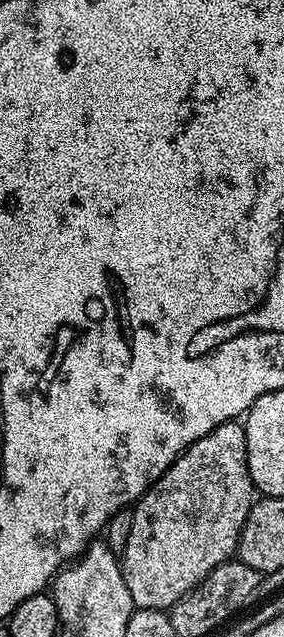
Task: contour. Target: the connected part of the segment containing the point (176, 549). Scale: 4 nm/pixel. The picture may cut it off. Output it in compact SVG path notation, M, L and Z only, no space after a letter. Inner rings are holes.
M227 420L222 426L210 430L210 434L206 434L202 438L195 440L193 444L160 475L155 484L136 501L132 508L134 522L130 525L130 538L126 538L126 546L124 547L122 555L119 557L119 561L120 569L126 582L126 590L130 590L130 598L132 599L133 605L135 605L136 608L171 609L172 605L178 602L178 598L182 598L187 592L198 587L219 564L224 564L226 561L233 559L240 542L240 531L246 522L246 518L250 514L253 503L254 489L252 479L250 478L250 470L248 469L244 426L243 423L237 422L236 420Z

